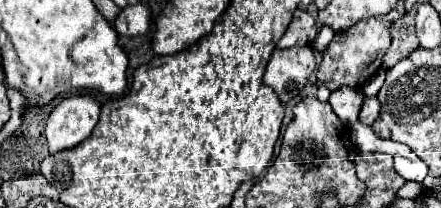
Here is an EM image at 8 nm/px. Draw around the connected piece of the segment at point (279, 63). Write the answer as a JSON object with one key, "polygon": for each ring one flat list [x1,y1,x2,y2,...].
{"polygon":[[289,47,289,49,275,49,263,75,263,83,273,87,275,93,283,103,289,103,299,95,299,91,309,81,309,75,315,71,315,55,311,47]]}

